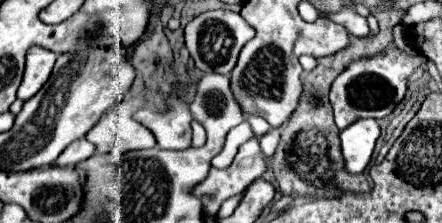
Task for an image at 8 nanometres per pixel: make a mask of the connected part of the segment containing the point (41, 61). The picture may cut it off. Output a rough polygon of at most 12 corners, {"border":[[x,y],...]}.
{"border":[[45,48],[27,52],[17,98],[29,100],[51,76],[57,56]]}

